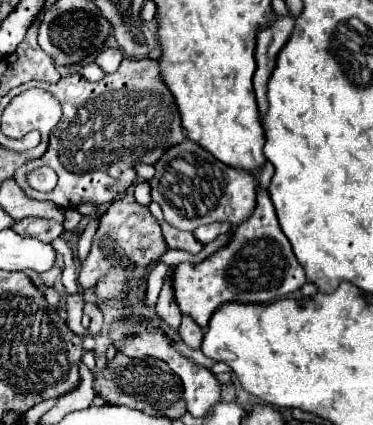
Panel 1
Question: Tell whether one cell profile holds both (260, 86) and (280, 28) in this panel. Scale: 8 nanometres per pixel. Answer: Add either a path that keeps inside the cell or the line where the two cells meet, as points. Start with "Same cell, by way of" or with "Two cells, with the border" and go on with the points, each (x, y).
Same cell, by way of (266, 70)

